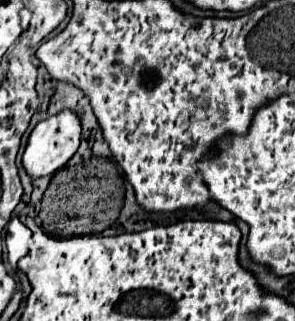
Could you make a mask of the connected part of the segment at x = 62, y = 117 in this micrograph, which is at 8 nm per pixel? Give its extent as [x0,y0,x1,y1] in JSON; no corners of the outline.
[22,110,82,178]

